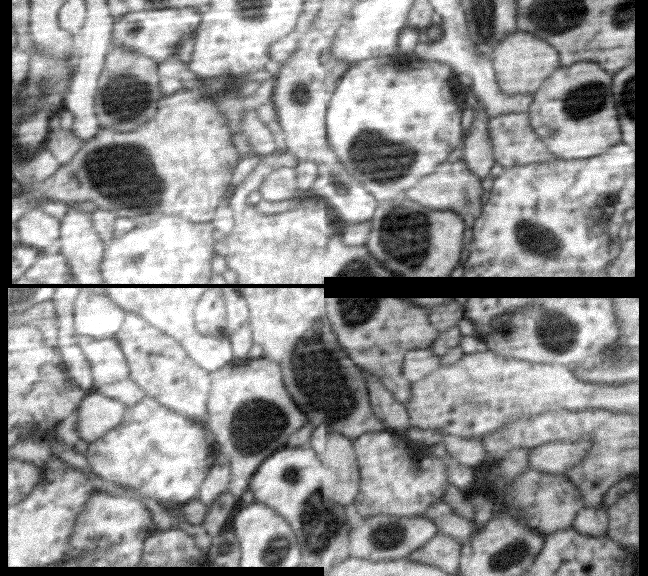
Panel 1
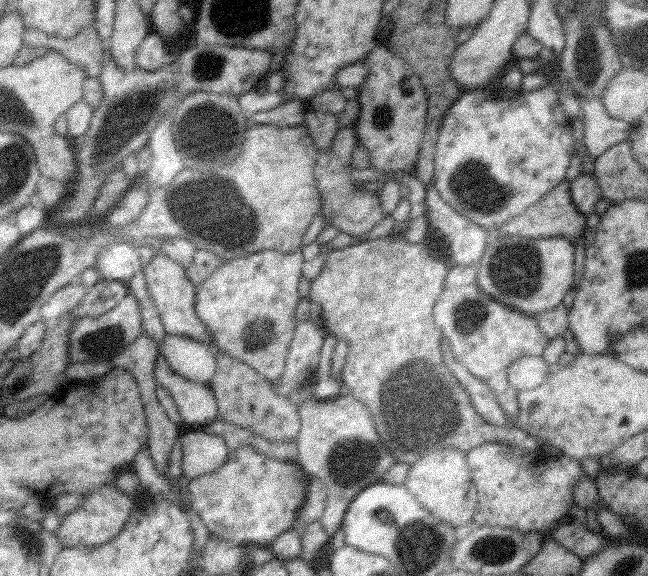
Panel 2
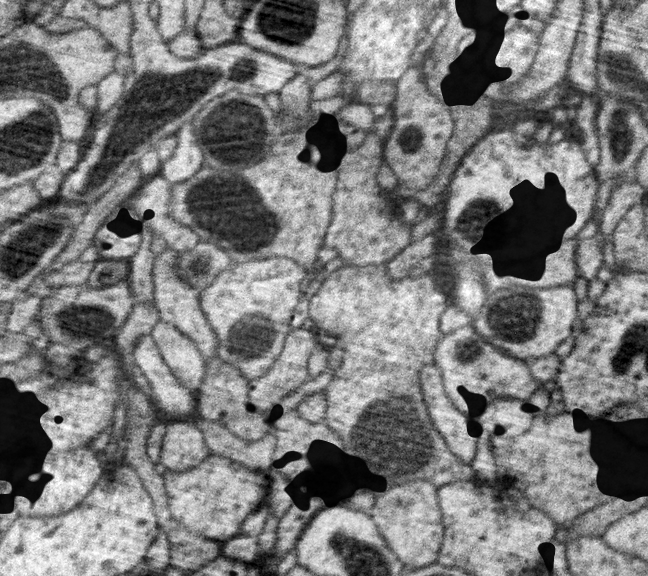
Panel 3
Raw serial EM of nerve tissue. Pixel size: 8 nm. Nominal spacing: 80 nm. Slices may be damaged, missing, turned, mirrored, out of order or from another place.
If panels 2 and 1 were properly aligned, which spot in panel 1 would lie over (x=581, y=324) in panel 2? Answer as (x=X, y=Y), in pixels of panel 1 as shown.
(x=471, y=315)

